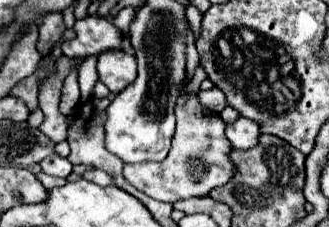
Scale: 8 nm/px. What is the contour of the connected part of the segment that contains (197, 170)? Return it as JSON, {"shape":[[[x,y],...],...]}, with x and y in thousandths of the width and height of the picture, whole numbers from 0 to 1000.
{"shape":[[[553,401],[535,454],[535,586],[511,692],[486,718],[438,709],[413,727],[377,727],[377,780],[462,877],[505,894],[632,859],[650,824],[681,815],[711,762],[711,727],[693,700],[705,639],[681,595],[681,559],[687,551],[669,507],[620,480],[596,419],[584,427]]]}

